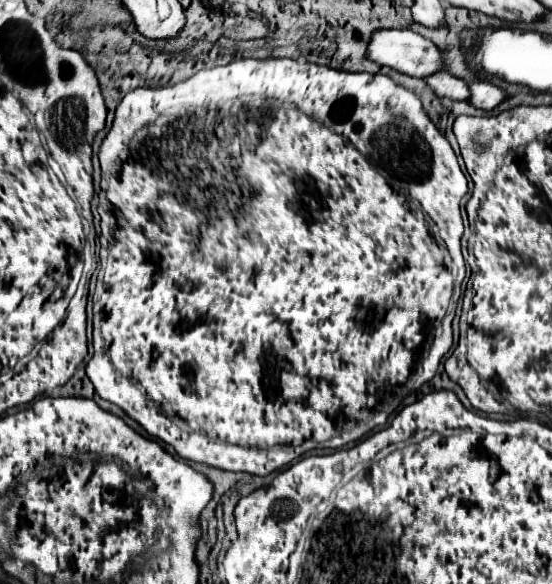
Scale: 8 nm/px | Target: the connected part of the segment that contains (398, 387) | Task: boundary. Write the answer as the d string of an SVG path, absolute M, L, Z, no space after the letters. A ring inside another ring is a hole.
M235 59L227 65L201 69L191 79L173 87L143 87L127 93L115 111L111 131L99 147L99 161L105 199L115 223L111 225L107 240L100 239L103 249L109 241L109 257L105 277L104 269L98 272L95 293L105 292L105 299L103 309L94 313L95 353L85 371L99 397L121 407L131 419L141 423L151 437L173 445L181 457L197 463L207 463L225 471L269 475L309 449L335 449L349 441L357 441L377 425L385 425L387 417L397 411L401 401L423 385L423 381L417 379L413 387L409 387L415 377L417 349L425 341L425 327L445 319L455 291L455 277L447 261L451 261L449 249L455 241L457 251L461 251L461 199L467 193L467 179L459 169L453 147L437 131L421 109L421 101L411 91L381 73L349 73L295 59ZM191 117L203 117L207 135L191 133L191 125L187 125ZM381 149L391 149L391 165L397 165L397 169L393 167L395 187L387 185L387 179L373 167L373 163L381 163ZM115 169L121 169L119 177L111 177ZM305 195L313 197L321 209L311 209L311 201L303 201ZM437 237L443 241L443 247L437 243ZM183 351L191 353L191 371Z

